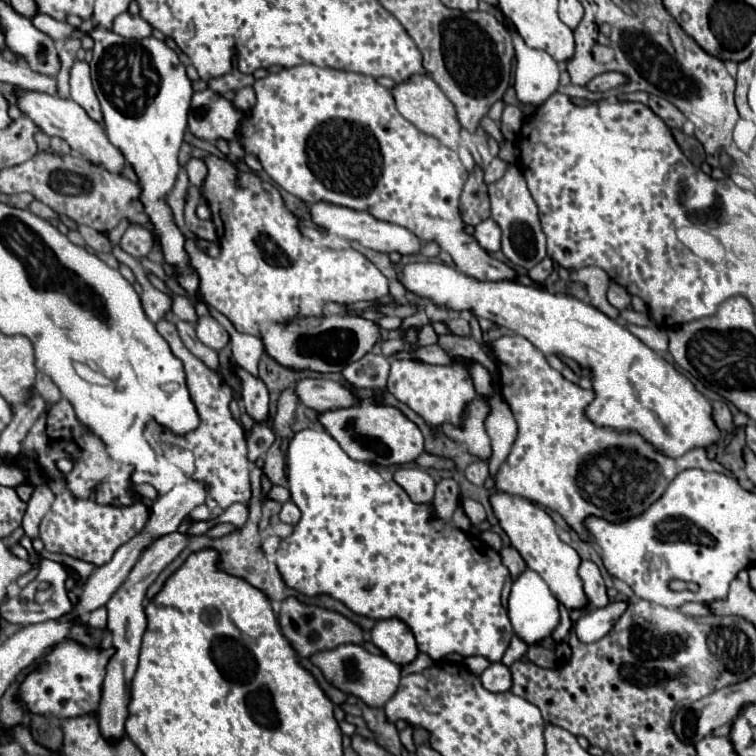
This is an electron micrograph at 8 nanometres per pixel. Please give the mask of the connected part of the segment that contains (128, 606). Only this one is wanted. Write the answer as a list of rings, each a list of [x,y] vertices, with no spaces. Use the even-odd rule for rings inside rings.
[[[171,533],[171,535],[165,535],[163,539],[157,539],[141,555],[139,563],[133,567],[131,575],[127,577],[127,583],[123,583],[123,587],[119,587],[119,591],[107,603],[107,613],[109,613],[107,629],[111,631],[111,637],[113,637],[111,645],[115,647],[115,655],[111,657],[111,661],[107,665],[107,677],[105,677],[105,683],[103,683],[103,699],[101,699],[97,717],[99,717],[101,735],[111,743],[121,741],[123,735],[125,735],[125,721],[129,717],[127,705],[129,705],[129,699],[131,699],[131,693],[129,693],[131,691],[131,679],[133,679],[133,675],[137,671],[141,637],[143,637],[143,633],[147,629],[145,593],[147,593],[149,585],[157,579],[157,575],[183,551],[187,541],[189,541],[189,537],[181,535],[181,533]]]

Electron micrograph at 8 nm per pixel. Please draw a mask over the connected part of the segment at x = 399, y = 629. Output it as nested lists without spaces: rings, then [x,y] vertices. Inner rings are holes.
[[[381,619],[371,631],[371,641],[381,649],[381,653],[397,663],[407,665],[417,657],[417,643],[411,629],[399,619]]]

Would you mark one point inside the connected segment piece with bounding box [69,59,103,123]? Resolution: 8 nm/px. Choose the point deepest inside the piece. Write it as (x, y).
(81, 83)

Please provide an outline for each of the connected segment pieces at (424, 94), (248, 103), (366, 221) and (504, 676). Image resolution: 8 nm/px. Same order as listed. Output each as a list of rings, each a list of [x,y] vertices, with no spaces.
[[[413,75],[411,81],[399,83],[395,89],[391,89],[397,101],[399,113],[411,121],[419,131],[439,139],[445,147],[457,149],[461,143],[461,123],[457,121],[457,113],[453,103],[447,99],[447,95],[439,89],[439,85],[427,77],[427,75]]]
[[[243,87],[243,89],[239,89],[239,91],[235,93],[233,105],[235,105],[239,111],[243,111],[243,113],[251,111],[251,107],[255,105],[255,91],[253,91],[253,87]]]
[[[319,201],[319,203],[309,205],[309,213],[311,213],[313,223],[319,229],[335,233],[335,235],[339,235],[339,237],[343,237],[347,241],[357,241],[363,247],[369,247],[369,249],[375,249],[375,251],[381,251],[381,253],[399,251],[401,255],[413,255],[413,253],[419,251],[419,239],[409,229],[387,223],[387,221],[379,221],[373,215],[369,215],[367,211],[355,211],[355,209],[349,209],[349,207]]]
[[[491,663],[483,673],[481,673],[481,683],[485,689],[499,693],[499,691],[509,691],[511,689],[511,671],[503,663]]]

